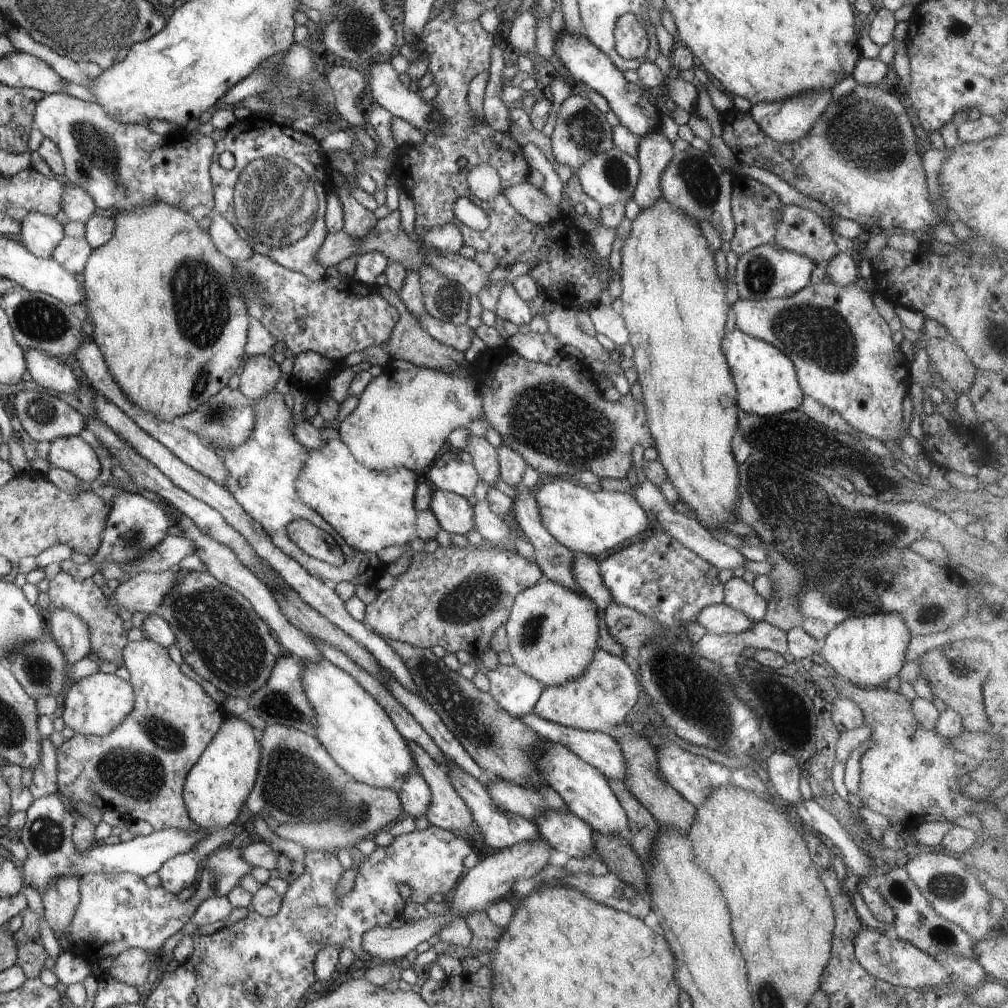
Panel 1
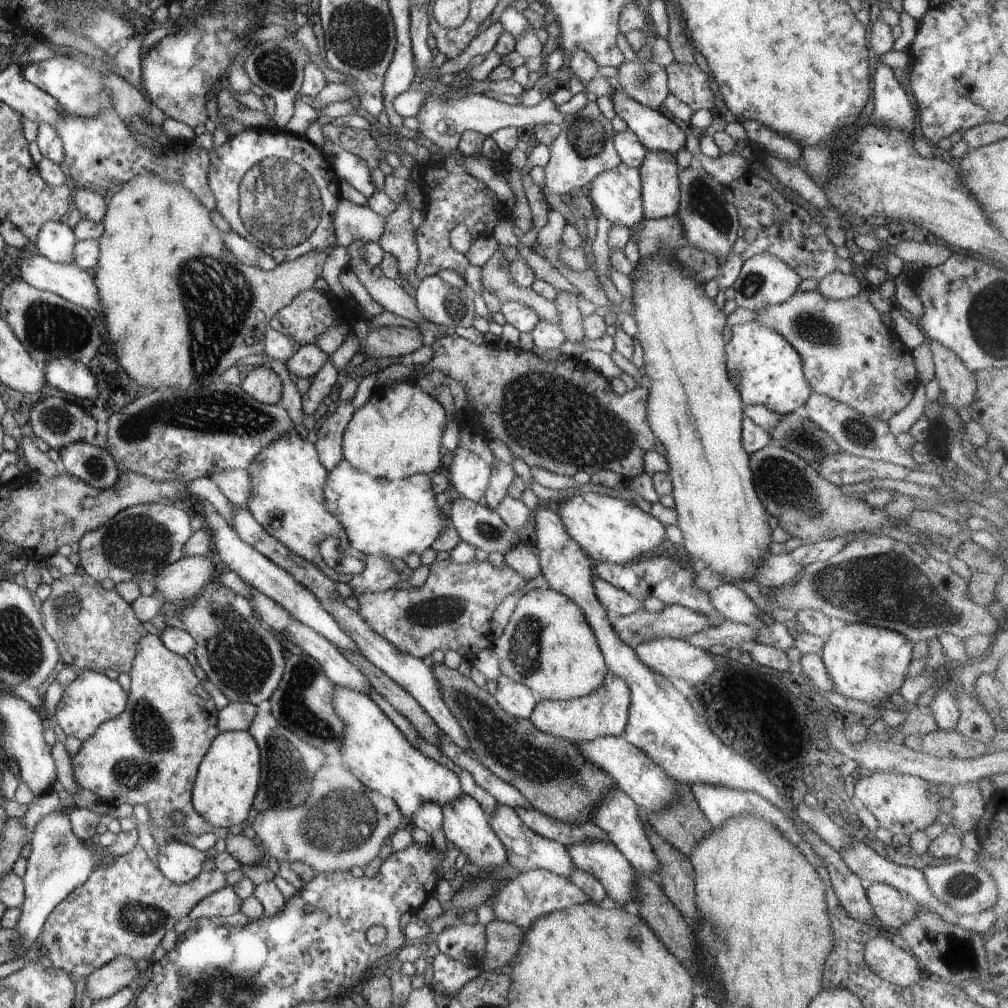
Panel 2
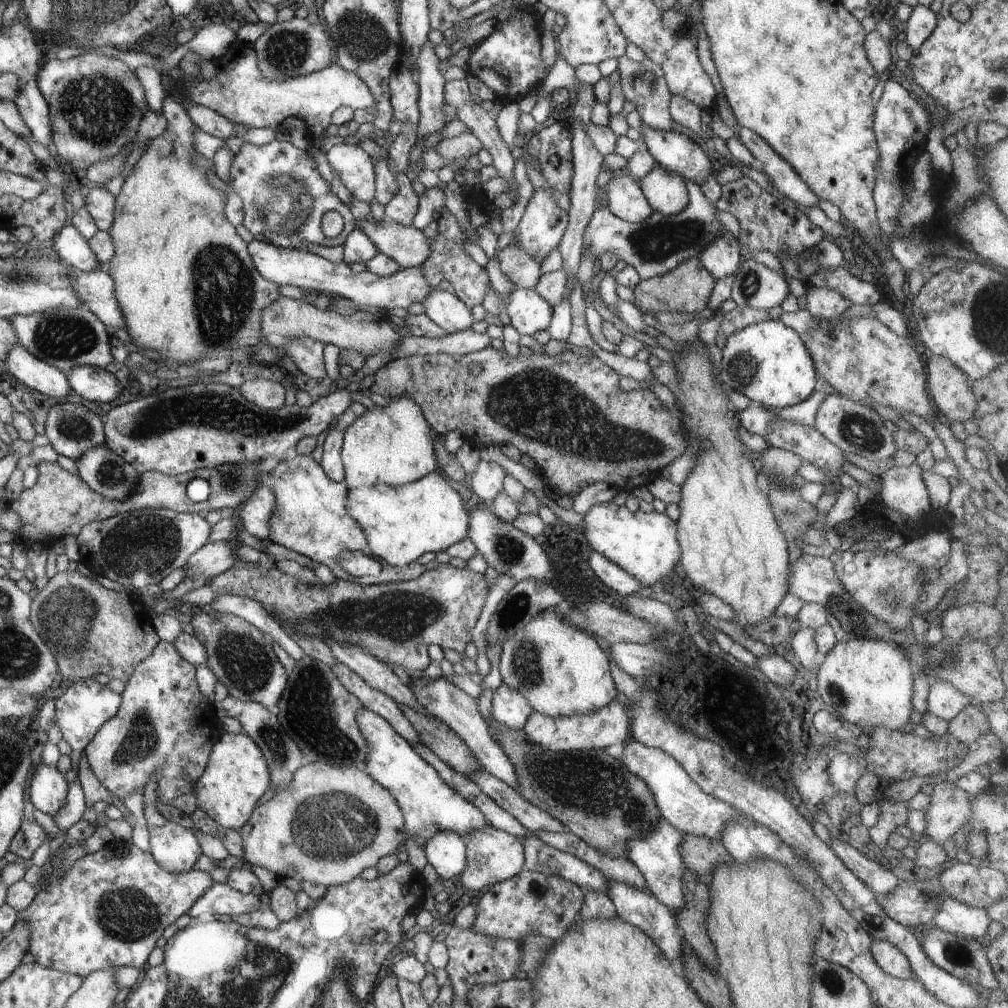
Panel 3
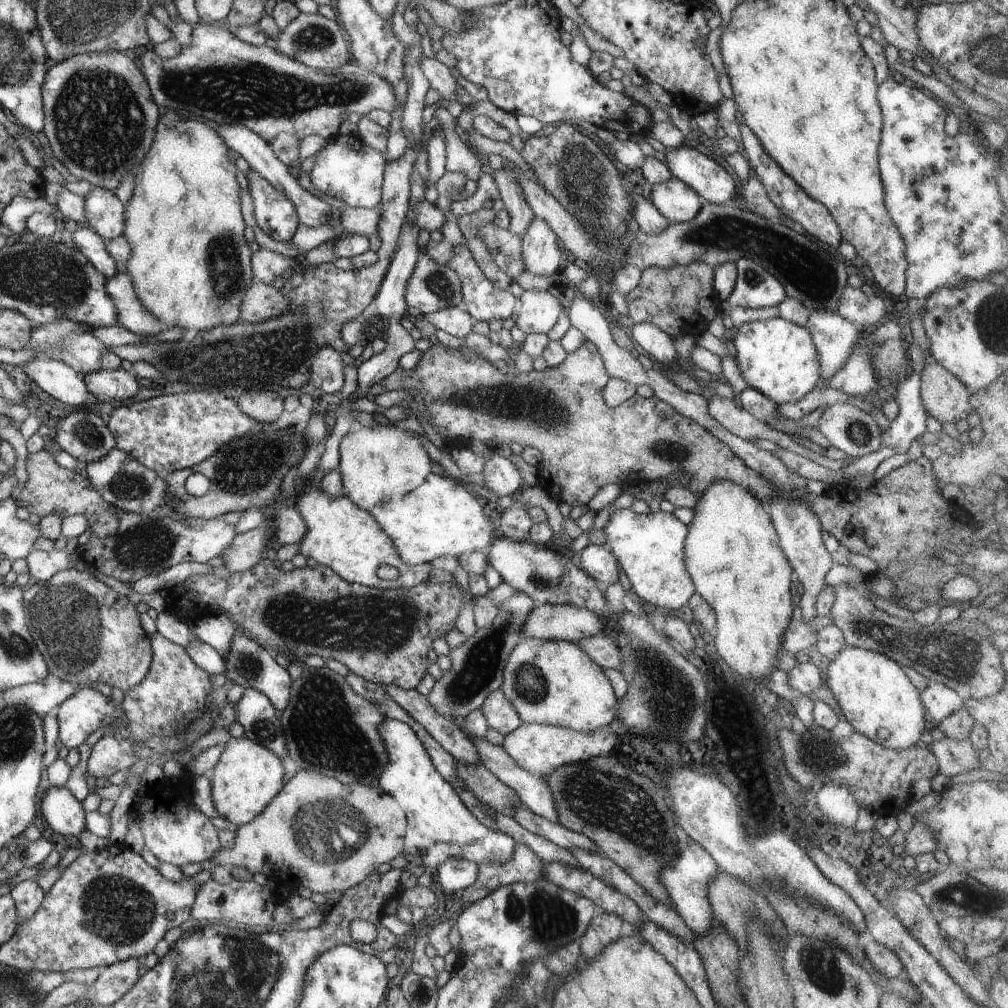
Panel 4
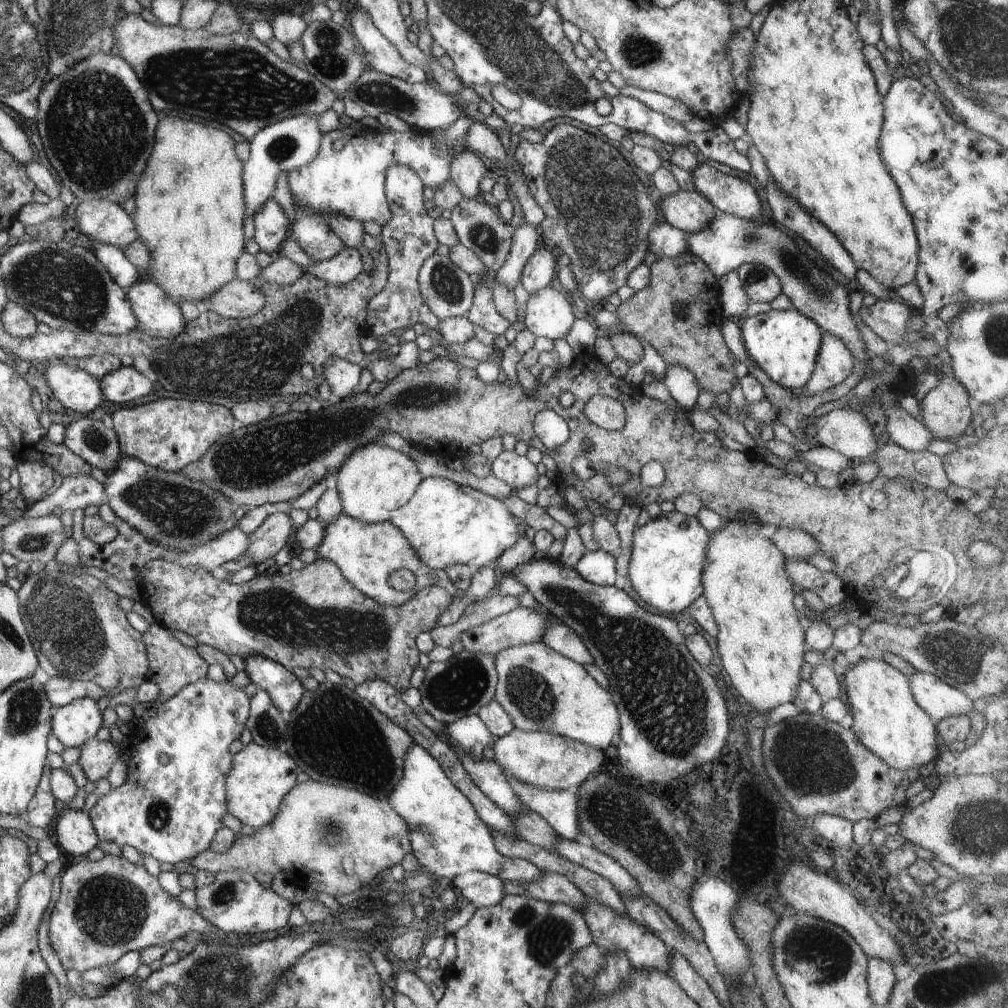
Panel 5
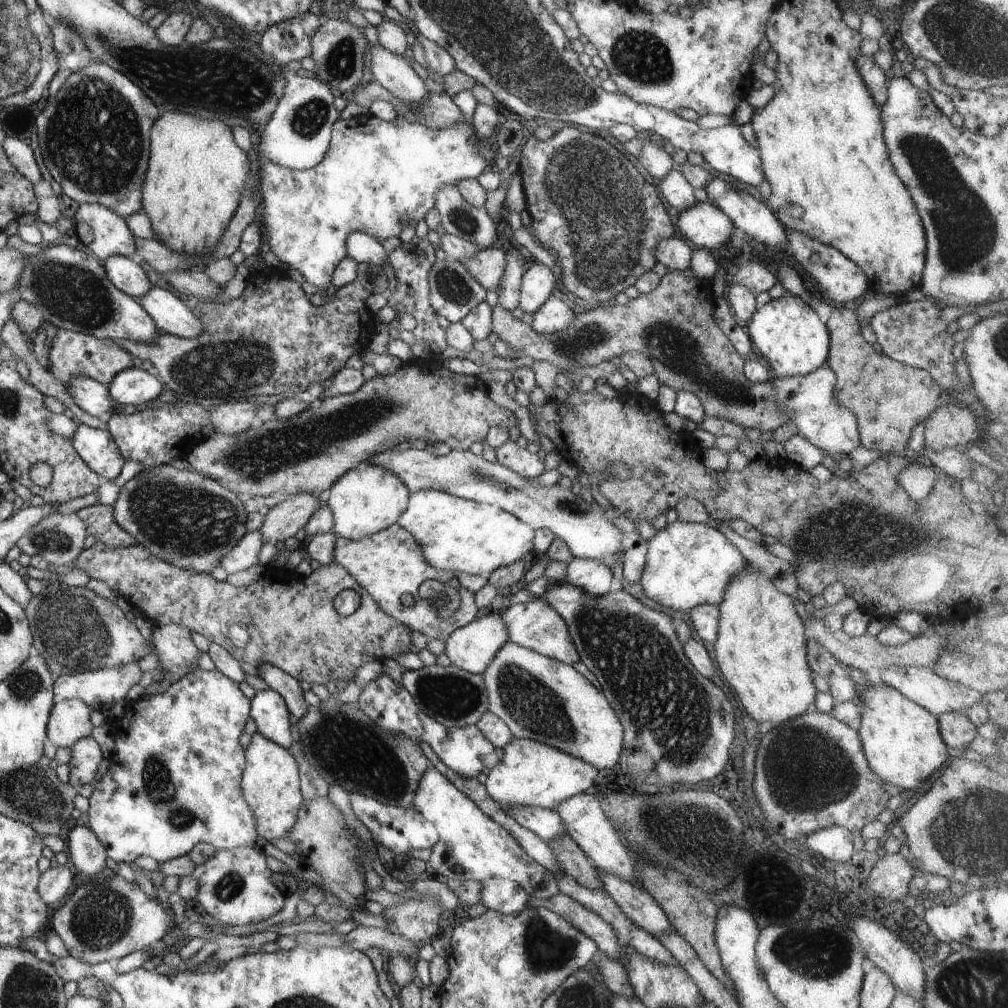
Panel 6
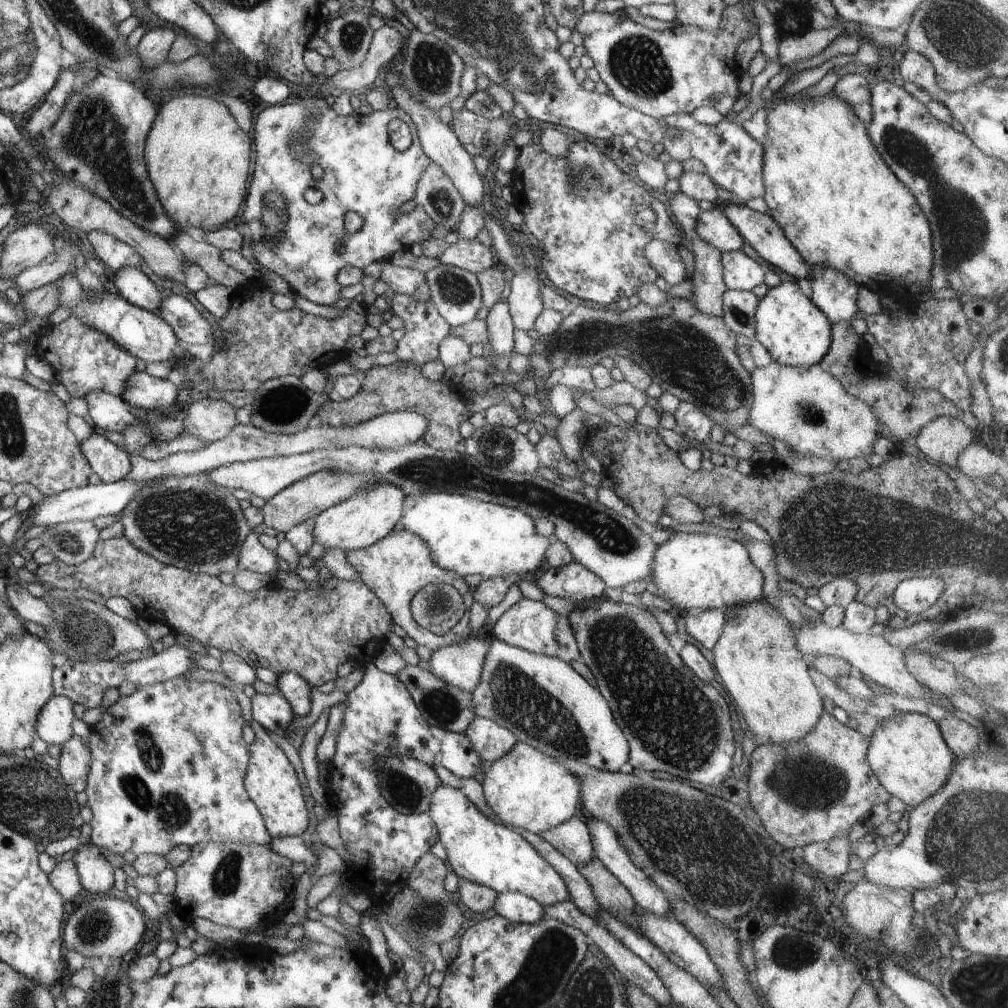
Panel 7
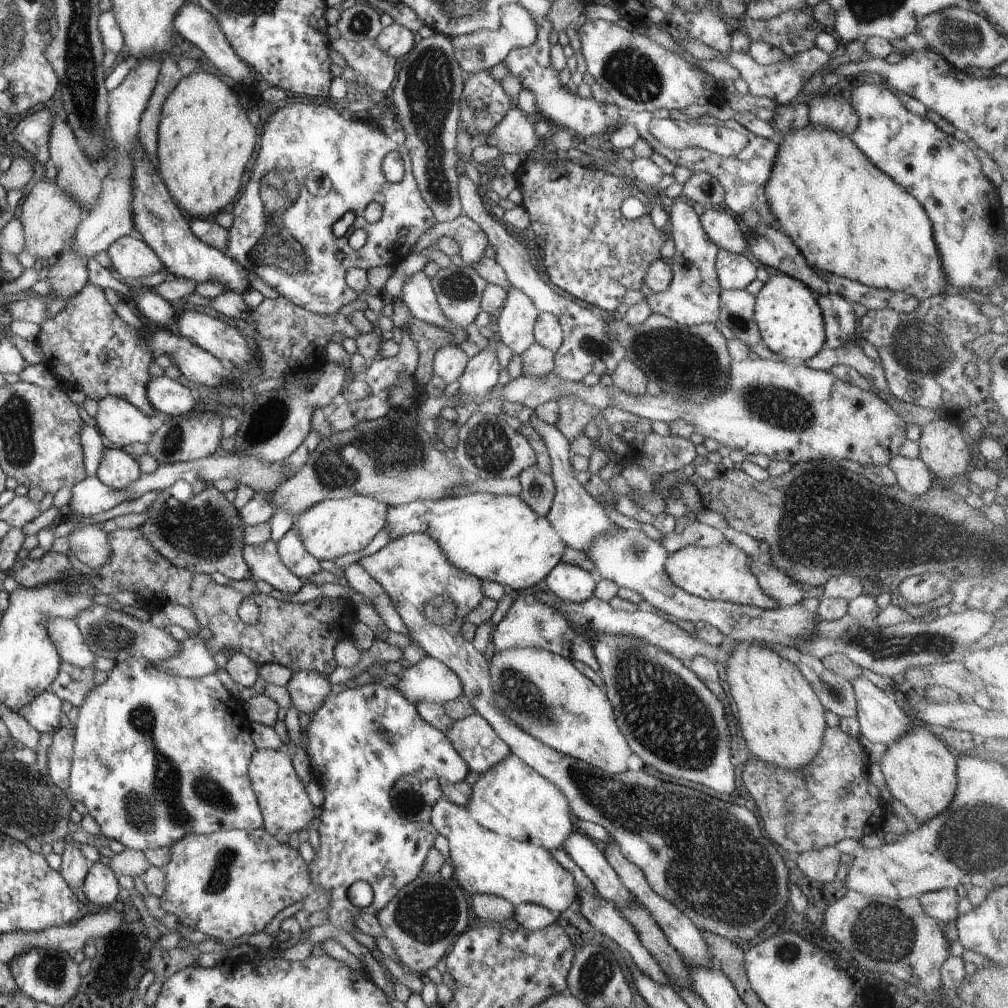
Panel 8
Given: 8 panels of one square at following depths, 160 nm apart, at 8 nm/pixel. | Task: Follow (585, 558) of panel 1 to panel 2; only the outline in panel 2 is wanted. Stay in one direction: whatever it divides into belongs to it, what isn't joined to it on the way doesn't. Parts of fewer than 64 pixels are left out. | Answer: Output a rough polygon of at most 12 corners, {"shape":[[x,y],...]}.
{"shape":[[595,574],[595,595],[612,622],[643,609],[643,601]]}

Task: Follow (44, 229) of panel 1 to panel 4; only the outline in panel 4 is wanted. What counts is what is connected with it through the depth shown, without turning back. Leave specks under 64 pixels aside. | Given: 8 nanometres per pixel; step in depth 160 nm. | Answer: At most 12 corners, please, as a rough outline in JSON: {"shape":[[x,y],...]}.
{"shape":[[79,226],[67,241],[111,278],[119,272],[106,240]]}

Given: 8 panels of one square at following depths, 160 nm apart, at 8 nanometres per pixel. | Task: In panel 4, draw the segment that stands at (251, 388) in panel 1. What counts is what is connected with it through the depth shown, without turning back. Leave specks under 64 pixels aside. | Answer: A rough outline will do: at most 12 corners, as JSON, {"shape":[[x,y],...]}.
{"shape":[[248,390],[240,410],[266,424],[284,412],[275,390]]}

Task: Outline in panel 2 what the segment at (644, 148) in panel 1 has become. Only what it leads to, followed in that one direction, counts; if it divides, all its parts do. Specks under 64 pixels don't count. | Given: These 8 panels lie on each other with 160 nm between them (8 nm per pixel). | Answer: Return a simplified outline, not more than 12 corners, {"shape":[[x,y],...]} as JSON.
{"shape":[[647,151],[639,168],[644,218],[680,208],[673,154]]}

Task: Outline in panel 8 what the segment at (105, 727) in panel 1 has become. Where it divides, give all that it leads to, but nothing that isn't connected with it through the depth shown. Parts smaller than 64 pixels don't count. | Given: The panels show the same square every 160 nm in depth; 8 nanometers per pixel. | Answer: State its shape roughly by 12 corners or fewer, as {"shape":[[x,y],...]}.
{"shape":[[44,691],[17,711],[40,734],[60,728],[62,699]]}

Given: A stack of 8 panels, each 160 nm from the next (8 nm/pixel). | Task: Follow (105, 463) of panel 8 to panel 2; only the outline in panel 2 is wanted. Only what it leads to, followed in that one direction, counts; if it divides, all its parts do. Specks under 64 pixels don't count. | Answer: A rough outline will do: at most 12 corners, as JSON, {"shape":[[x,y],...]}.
{"shape":[[60,397],[39,400],[27,432],[57,451],[95,442],[96,418]]}

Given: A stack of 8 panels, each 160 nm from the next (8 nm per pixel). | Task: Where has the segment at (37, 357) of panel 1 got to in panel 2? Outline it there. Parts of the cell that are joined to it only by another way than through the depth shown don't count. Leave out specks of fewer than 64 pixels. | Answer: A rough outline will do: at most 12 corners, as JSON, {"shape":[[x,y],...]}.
{"shape":[[53,358],[48,384],[78,396],[97,397],[95,377],[83,361]]}

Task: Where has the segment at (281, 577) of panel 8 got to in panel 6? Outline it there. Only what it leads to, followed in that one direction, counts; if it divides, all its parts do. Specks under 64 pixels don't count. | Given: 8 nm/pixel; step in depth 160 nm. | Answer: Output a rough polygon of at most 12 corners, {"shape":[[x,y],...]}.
{"shape":[[248,531],[220,560],[228,575],[258,564],[264,538]]}

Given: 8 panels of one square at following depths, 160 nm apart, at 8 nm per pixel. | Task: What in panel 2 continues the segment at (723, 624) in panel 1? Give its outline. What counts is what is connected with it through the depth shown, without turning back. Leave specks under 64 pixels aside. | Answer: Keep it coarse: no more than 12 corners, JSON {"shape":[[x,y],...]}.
{"shape":[[680,605],[660,613],[642,609],[611,622],[626,644],[683,640],[711,626]]}

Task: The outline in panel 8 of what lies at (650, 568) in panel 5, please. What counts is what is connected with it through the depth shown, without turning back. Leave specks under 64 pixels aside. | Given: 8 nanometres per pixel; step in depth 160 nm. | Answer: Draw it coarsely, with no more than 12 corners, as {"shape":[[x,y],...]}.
{"shape":[[727,540],[683,546],[665,571],[706,600],[780,608]]}

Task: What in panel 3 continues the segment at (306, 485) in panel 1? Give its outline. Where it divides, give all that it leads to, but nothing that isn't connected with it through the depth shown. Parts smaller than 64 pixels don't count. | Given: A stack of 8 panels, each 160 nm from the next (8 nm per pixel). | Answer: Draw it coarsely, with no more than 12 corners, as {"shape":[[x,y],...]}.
{"shape":[[440,470],[348,488],[372,557],[392,566],[467,536]]}

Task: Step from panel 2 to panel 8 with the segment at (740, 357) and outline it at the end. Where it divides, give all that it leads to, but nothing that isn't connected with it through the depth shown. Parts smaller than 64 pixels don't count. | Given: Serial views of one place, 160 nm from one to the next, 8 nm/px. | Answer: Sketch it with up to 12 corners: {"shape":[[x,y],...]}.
{"shape":[[788,275],[756,294],[762,343],[804,363],[826,345],[815,297]]}

